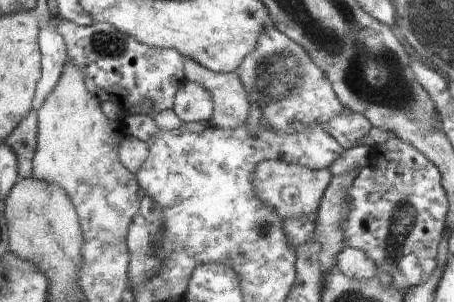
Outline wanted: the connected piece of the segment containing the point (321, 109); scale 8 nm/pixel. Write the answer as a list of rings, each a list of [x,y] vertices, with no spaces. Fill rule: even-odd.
[[[275,26],[264,27],[264,30],[258,35],[253,49],[243,58],[234,72],[238,75],[241,85],[248,95],[248,101],[262,111],[262,126],[267,130],[273,130],[278,134],[293,133],[293,131],[309,127],[309,125],[317,126],[337,140],[345,150],[355,146],[371,131],[372,125],[364,115],[351,111],[340,102],[340,99],[337,99],[324,71],[313,63],[305,48],[289,39]]]

